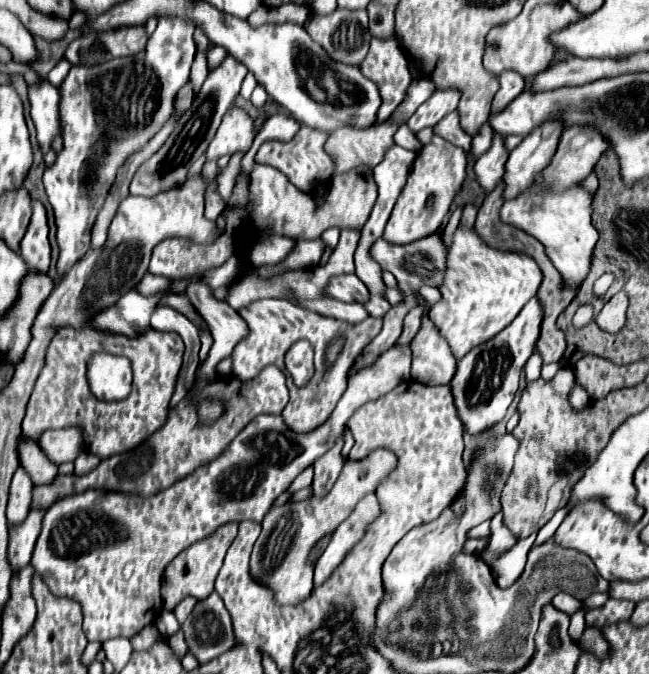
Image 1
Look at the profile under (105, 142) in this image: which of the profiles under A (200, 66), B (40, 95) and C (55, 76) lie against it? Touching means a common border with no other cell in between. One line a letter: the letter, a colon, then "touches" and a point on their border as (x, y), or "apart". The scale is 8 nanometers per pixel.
A: touches (191, 65)
B: touches (58, 111)
C: touches (65, 76)

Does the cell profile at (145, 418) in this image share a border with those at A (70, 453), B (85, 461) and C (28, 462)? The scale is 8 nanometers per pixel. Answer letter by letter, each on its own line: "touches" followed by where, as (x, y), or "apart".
A: touches (67, 427)
B: touches (93, 453)
C: touches (31, 440)

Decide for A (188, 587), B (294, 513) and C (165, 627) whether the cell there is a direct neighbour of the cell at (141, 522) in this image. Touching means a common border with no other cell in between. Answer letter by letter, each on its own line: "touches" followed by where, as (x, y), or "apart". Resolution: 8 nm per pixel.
A: touches (181, 552)
B: touches (315, 460)
C: touches (157, 616)

